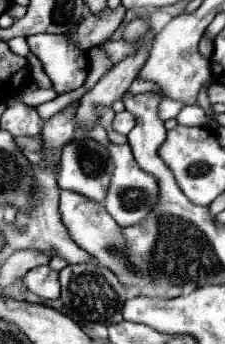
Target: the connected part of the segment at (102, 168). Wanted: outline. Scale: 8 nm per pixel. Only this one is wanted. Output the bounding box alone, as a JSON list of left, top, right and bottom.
[59,139,113,201]

